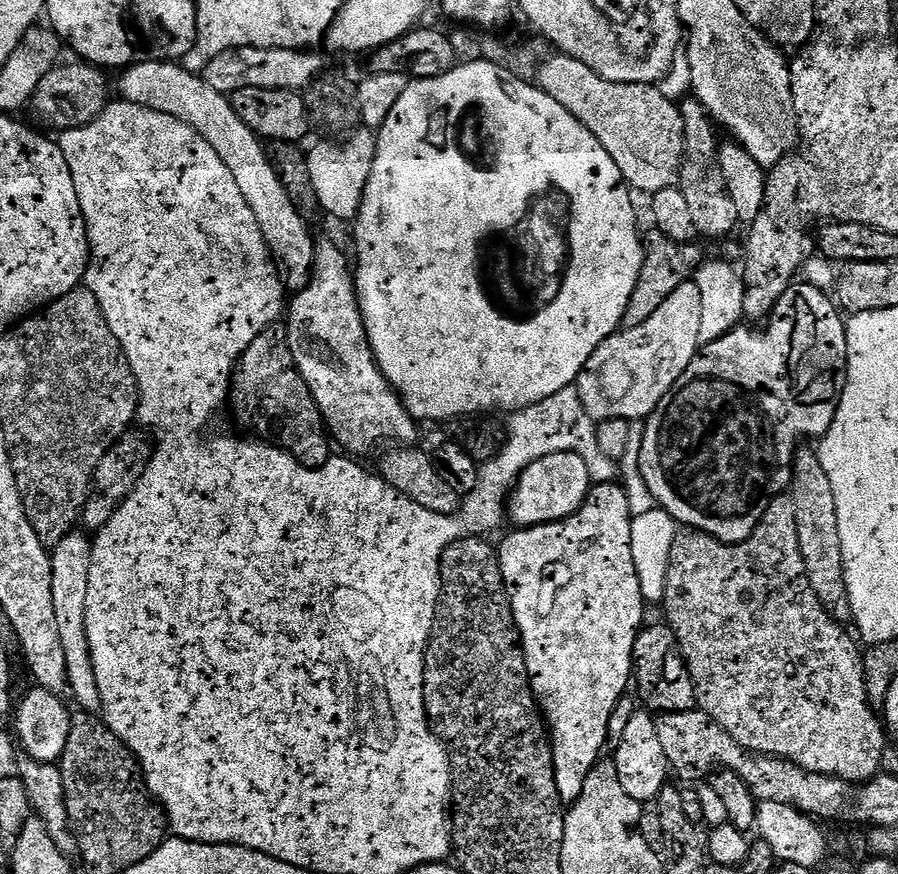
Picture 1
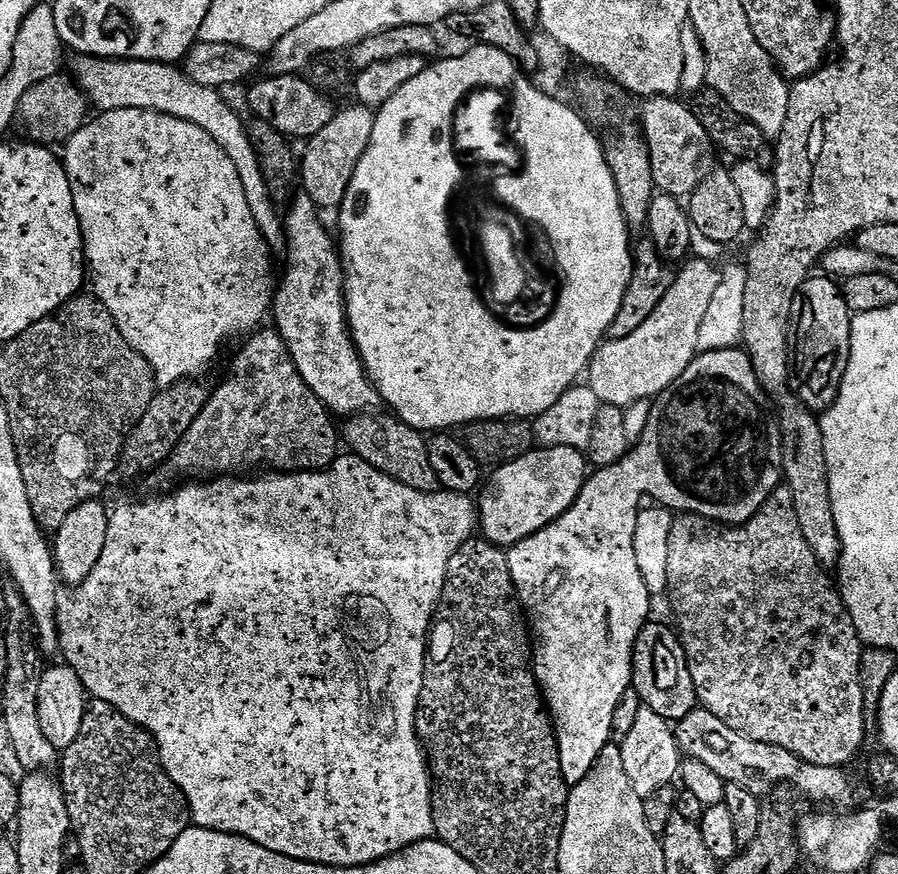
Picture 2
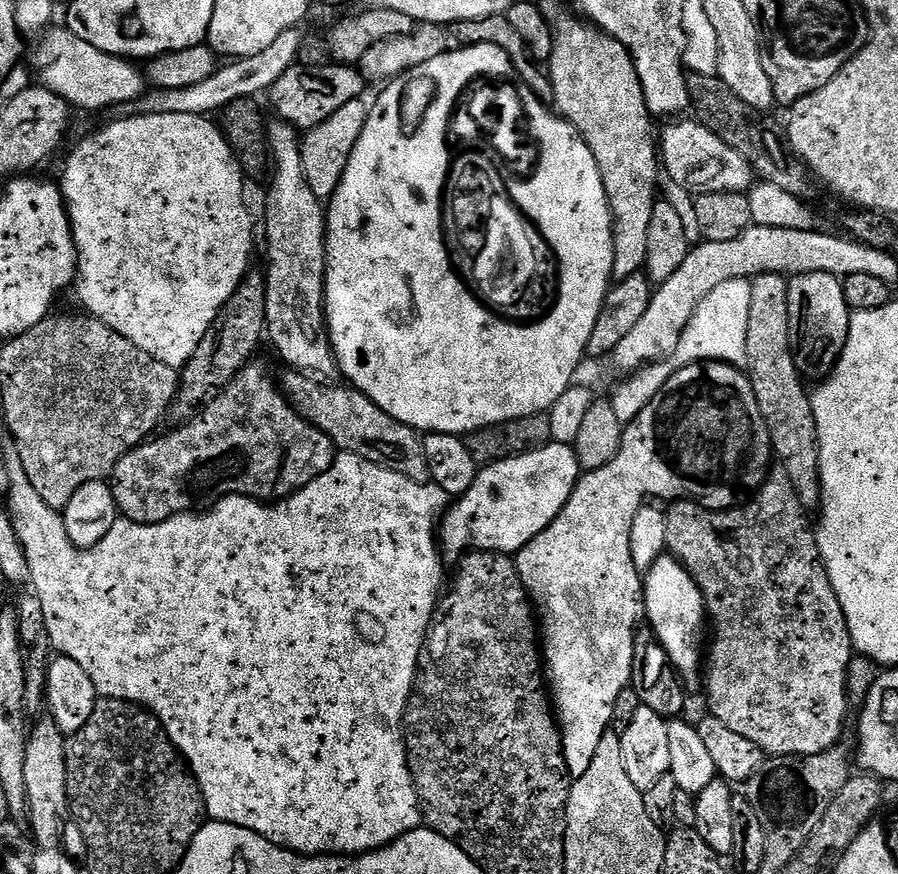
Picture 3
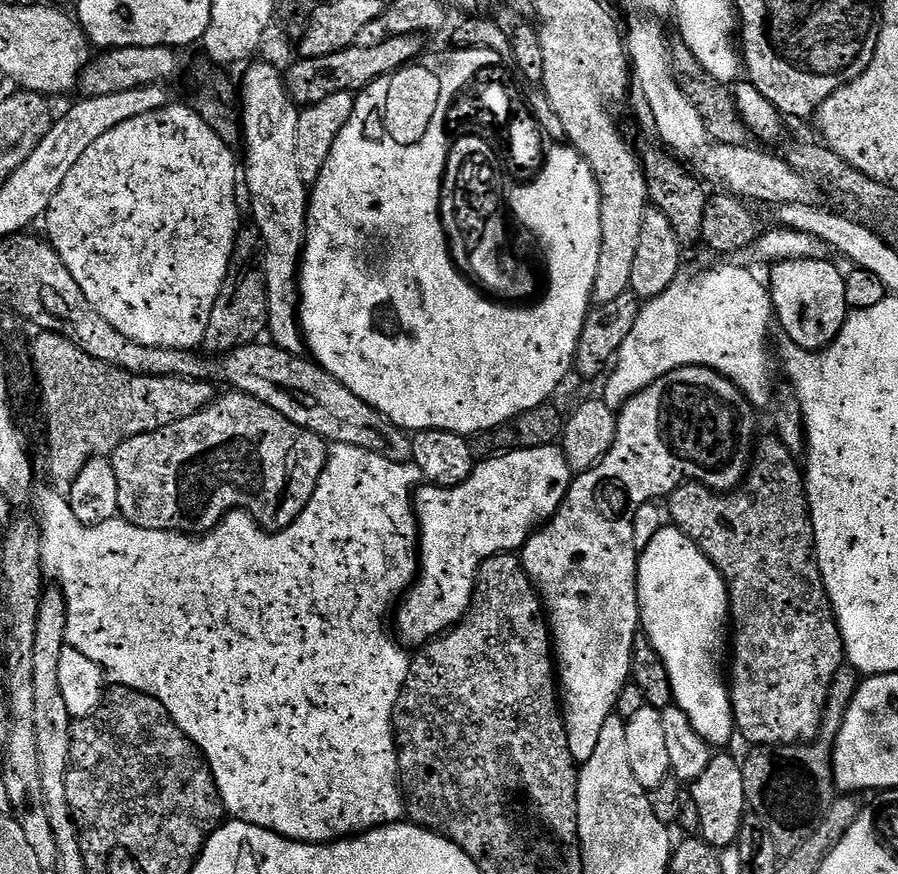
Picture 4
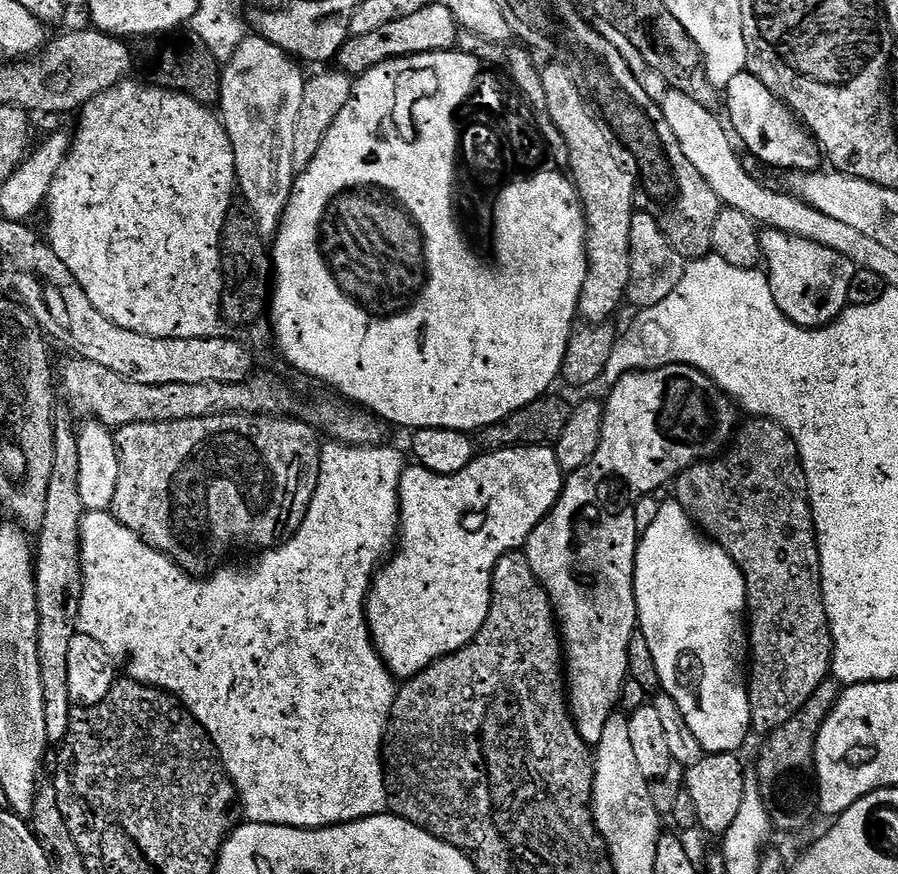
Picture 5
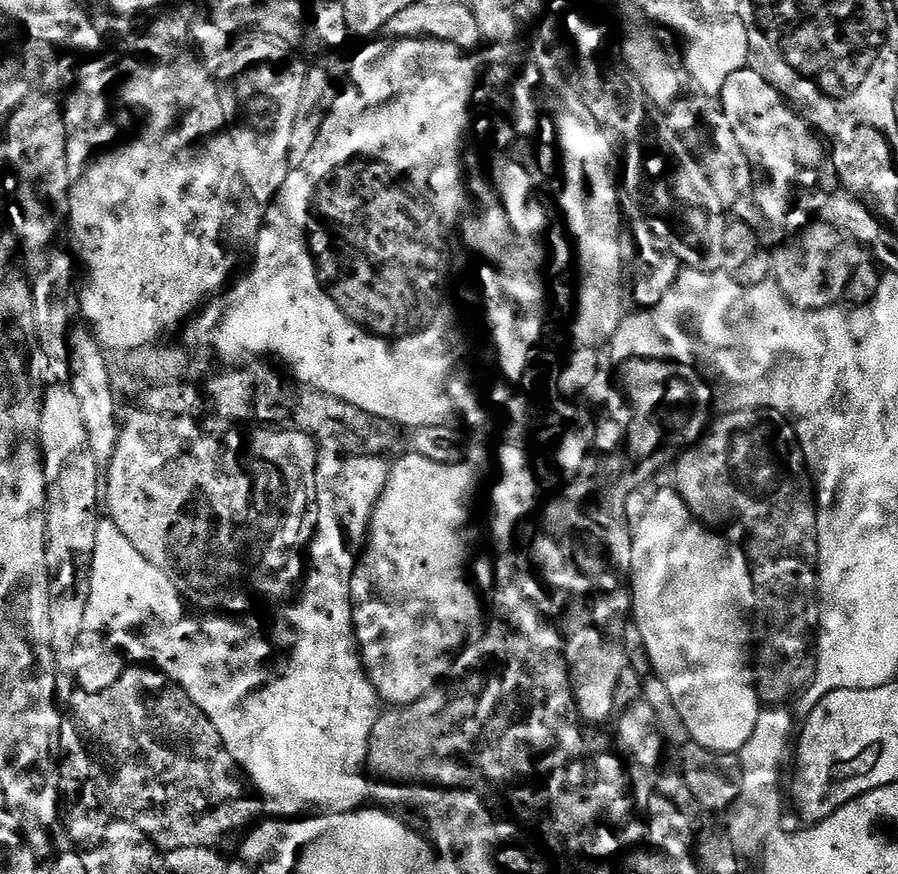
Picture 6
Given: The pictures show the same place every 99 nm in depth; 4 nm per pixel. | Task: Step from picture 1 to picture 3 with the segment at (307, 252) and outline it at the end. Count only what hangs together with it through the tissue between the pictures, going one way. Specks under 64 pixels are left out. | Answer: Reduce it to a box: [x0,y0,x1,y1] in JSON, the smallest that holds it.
[30,26,146,112]

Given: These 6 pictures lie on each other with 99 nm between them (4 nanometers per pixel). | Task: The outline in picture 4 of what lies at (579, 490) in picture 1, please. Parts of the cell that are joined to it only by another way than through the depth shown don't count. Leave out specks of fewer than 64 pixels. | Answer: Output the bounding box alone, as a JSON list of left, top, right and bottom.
[394,446,574,646]

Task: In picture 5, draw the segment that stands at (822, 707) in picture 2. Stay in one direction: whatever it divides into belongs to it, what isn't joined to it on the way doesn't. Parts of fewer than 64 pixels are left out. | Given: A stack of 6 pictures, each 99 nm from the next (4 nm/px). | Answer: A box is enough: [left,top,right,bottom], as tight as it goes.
[674,418,832,734]

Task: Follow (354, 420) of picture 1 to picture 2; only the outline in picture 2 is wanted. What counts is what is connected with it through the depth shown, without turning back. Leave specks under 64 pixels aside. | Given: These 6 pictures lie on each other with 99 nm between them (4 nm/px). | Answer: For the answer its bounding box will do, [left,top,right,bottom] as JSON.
[270,194,382,418]

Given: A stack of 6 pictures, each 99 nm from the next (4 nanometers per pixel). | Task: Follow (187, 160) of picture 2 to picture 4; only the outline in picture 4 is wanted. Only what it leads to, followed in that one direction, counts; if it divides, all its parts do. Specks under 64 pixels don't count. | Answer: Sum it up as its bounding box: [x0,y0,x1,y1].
[46,104,242,350]

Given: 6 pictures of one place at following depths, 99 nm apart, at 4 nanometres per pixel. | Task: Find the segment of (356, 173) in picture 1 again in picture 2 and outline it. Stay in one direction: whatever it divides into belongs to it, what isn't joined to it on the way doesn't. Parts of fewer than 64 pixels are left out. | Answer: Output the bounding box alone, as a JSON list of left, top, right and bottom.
[298,106,376,210]

